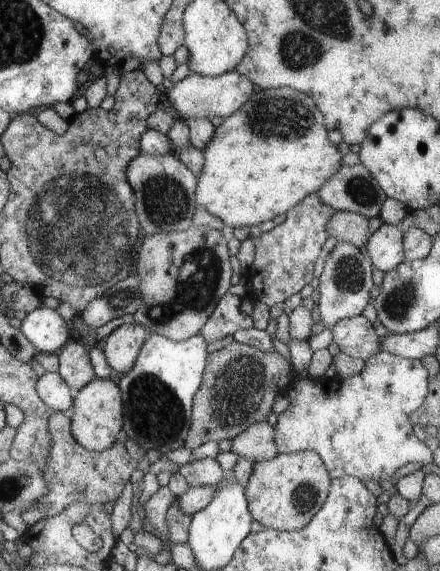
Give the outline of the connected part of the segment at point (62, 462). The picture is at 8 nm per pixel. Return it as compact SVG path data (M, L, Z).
M51 412L47 418L48 430L52 437L49 468L44 474L48 490L34 503L34 507L47 518L59 515L73 502L86 504L105 504L116 501L129 484L133 470L137 469L137 460L131 458L125 449L124 442L115 442L102 452L88 450L76 442L70 432L71 420L63 412Z

